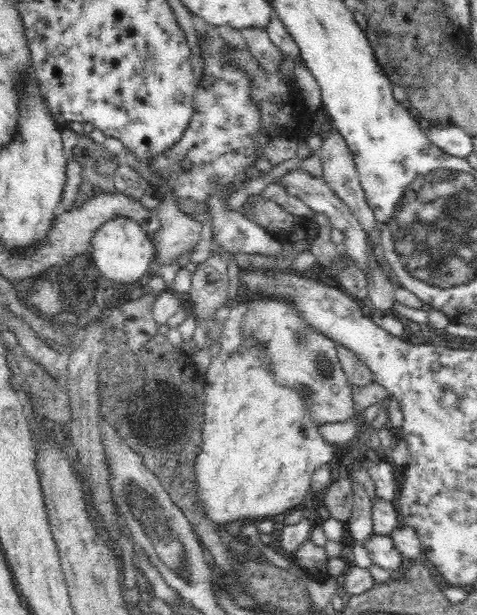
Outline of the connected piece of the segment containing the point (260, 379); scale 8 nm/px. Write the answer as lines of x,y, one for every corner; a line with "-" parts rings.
239,303
223,314
221,348
211,358
205,376
207,396
203,446
195,458
195,479
205,515
221,527
232,520
287,514
291,508
298,508
309,493
313,474
334,458
336,450
321,437
317,423
311,419
305,397
297,389
277,384
271,363
250,352
250,343
244,345
241,322
247,310
248,303

